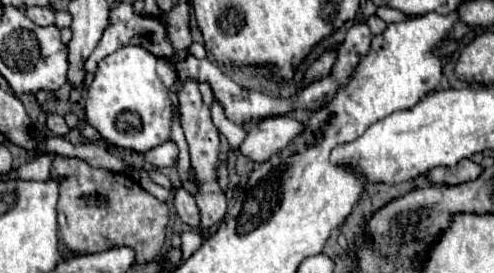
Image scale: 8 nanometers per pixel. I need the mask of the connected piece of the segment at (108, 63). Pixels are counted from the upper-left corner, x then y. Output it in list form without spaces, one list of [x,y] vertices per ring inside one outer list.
[[[126,45],[98,63],[86,95],[86,121],[108,143],[146,153],[170,139],[172,103],[156,73],[156,57],[140,45]]]

